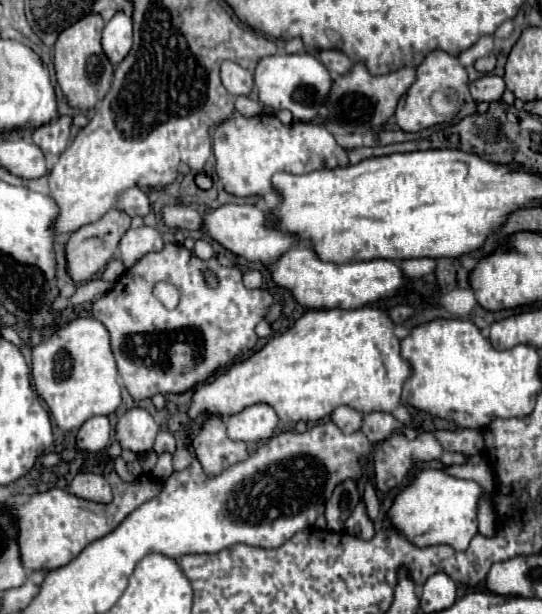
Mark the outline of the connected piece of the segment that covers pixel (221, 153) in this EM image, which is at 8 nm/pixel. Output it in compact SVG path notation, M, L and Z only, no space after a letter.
M234 111L228 119L224 119L220 125L216 125L214 129L214 157L216 157L216 173L224 183L224 189L228 193L240 195L240 197L248 197L248 195L262 195L264 201L268 203L268 207L276 207L280 203L280 197L274 193L272 189L272 175L286 171L286 173L312 173L316 169L324 169L324 167L340 167L340 165L348 165L348 157L346 157L346 149L342 149L332 133L316 123L310 121L294 121L292 125L282 125L274 115L254 115L254 117L244 117L238 111Z

